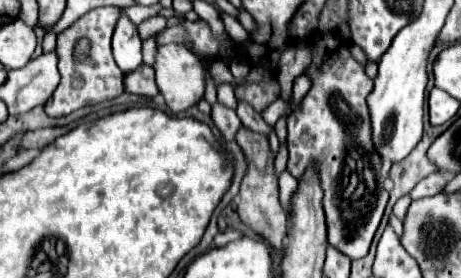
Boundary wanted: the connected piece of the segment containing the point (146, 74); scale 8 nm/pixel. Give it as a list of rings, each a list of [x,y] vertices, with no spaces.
[[[141,64],[139,70],[133,70],[133,72],[127,72],[125,78],[123,78],[123,84],[125,84],[125,92],[131,92],[131,94],[139,94],[139,96],[157,96],[157,86],[155,86],[155,74],[153,74],[153,68],[147,66],[147,64]]]

